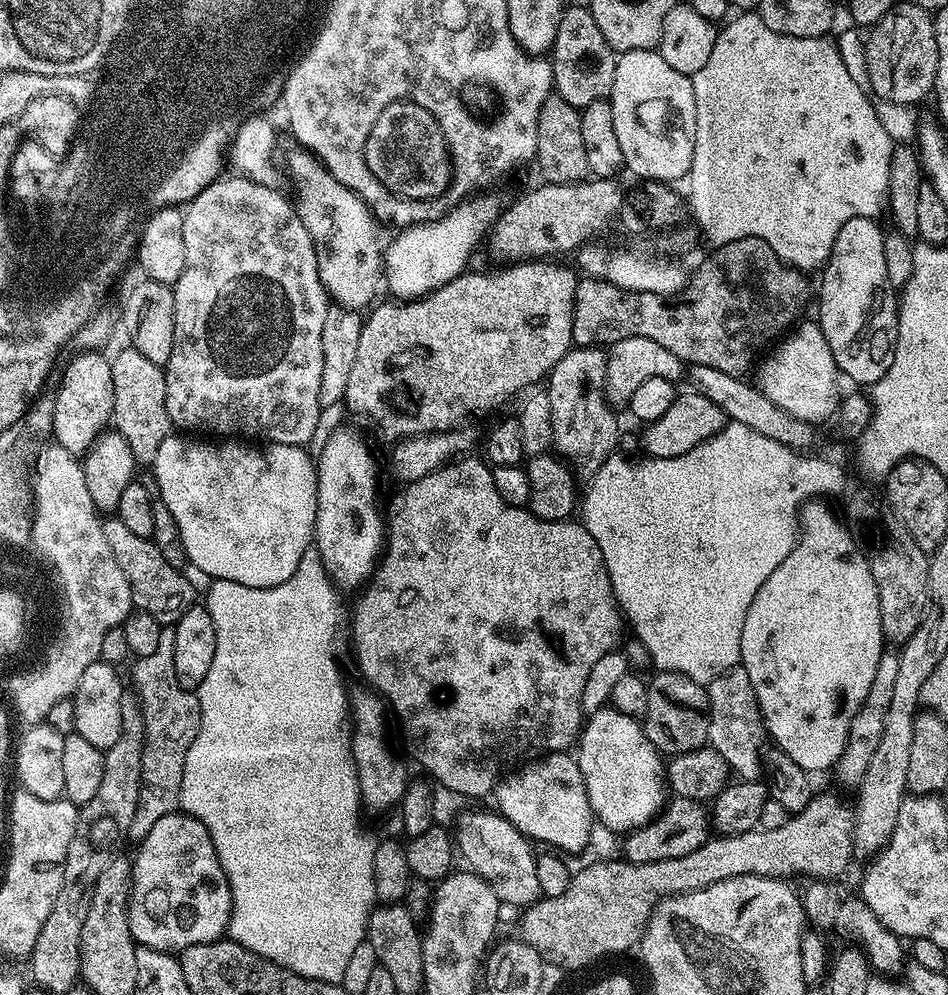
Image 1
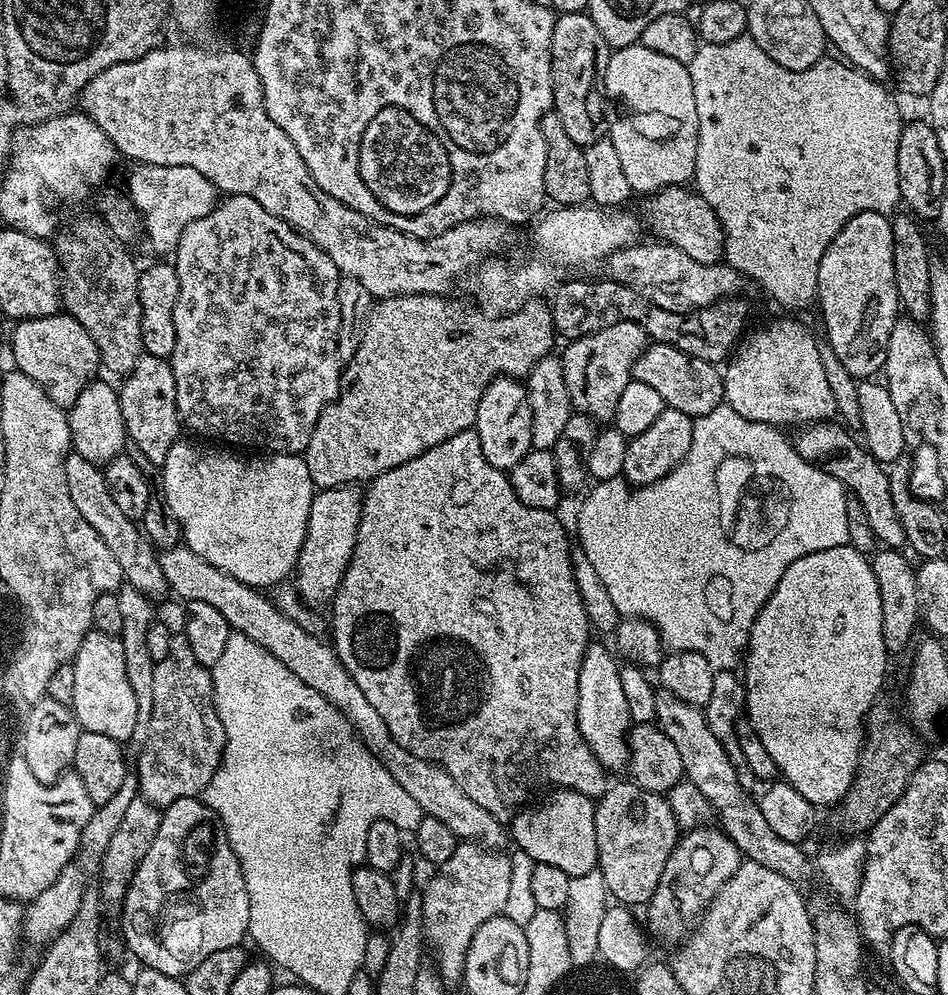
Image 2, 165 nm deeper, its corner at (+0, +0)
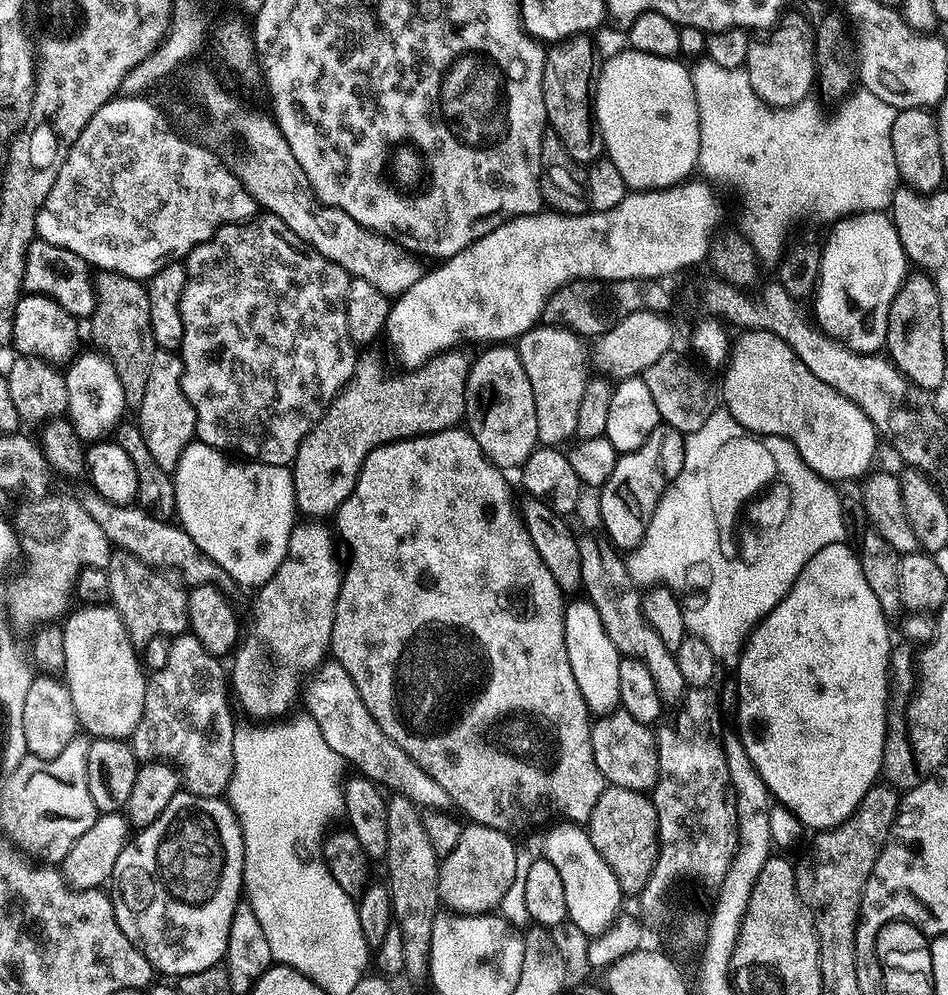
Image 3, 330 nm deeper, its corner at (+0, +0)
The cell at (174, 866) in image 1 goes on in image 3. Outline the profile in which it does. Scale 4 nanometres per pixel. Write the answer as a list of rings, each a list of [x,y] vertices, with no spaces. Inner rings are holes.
[[[182,790],[174,798],[170,798],[170,806],[162,810],[154,822],[139,829],[129,839],[128,845],[118,854],[118,862],[114,862],[114,870],[110,881],[110,895],[114,906],[114,918],[118,918],[118,926],[122,934],[138,951],[152,963],[157,973],[165,972],[168,976],[179,978],[186,974],[198,974],[198,970],[206,970],[210,966],[221,963],[226,954],[226,946],[230,938],[230,918],[234,918],[234,910],[242,902],[244,887],[244,835],[240,833],[240,821],[232,811],[232,805],[227,799],[219,796],[195,796],[193,792]]]

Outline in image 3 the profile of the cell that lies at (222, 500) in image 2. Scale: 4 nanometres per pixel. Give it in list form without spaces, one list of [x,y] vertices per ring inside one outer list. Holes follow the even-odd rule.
[[[199,442],[182,450],[174,473],[176,516],[198,550],[205,552],[225,577],[255,589],[284,561],[290,534],[298,523],[292,469],[282,464],[227,460],[224,456],[221,449]]]

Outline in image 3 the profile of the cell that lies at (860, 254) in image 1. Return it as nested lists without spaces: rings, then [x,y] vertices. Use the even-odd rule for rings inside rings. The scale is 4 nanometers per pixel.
[[[884,212],[849,214],[831,225],[832,233],[823,241],[819,280],[816,281],[814,320],[829,336],[840,340],[855,352],[879,353],[888,339],[888,315],[894,296],[909,275],[910,261],[892,224],[891,215]]]

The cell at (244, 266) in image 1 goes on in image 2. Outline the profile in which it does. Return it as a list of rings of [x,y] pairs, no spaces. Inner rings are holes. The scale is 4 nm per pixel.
[[[228,196],[221,199],[217,203],[214,210],[210,210],[210,214],[206,214],[202,218],[198,218],[198,222],[190,222],[190,226],[186,226],[186,230],[182,230],[182,238],[178,242],[174,253],[174,263],[176,273],[178,274],[178,282],[180,289],[178,290],[178,298],[174,306],[174,354],[170,357],[170,363],[174,370],[174,386],[176,387],[176,397],[178,398],[178,410],[180,411],[180,419],[183,427],[188,428],[192,432],[197,432],[200,436],[209,436],[209,441],[220,442],[216,440],[225,440],[225,445],[236,446],[232,444],[245,444],[248,450],[263,450],[268,454],[277,452],[286,452],[289,454],[303,453],[304,448],[310,442],[310,434],[314,430],[314,426],[318,422],[318,418],[322,414],[322,410],[327,404],[331,404],[340,392],[340,377],[342,375],[342,361],[340,355],[336,352],[336,339],[338,338],[338,326],[340,325],[340,307],[338,306],[338,282],[340,281],[340,271],[334,266],[334,262],[328,255],[323,252],[320,247],[308,239],[295,228],[292,228],[282,218],[278,218],[274,214],[270,214],[270,210],[266,210],[262,206],[258,206],[258,202],[254,202],[254,198],[249,196]]]

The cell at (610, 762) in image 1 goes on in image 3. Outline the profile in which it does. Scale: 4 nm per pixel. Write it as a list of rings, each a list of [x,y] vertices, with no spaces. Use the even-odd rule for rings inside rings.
[[[587,598],[579,599],[569,599],[564,606],[566,654],[570,658],[570,670],[574,670],[578,690],[582,690],[582,698],[589,713],[603,714],[611,711],[620,701],[618,666],[622,657],[614,642],[610,642],[610,634],[606,634],[606,626],[602,626],[598,610]]]

